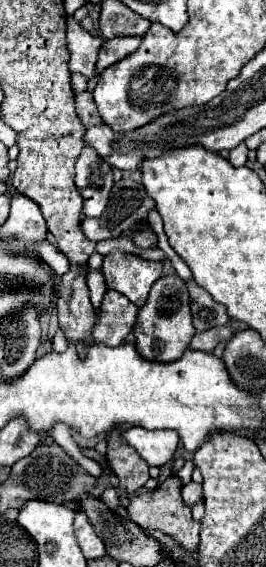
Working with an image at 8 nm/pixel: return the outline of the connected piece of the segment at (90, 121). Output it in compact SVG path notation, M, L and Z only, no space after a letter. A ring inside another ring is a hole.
M81 92L75 96L75 104L77 104L77 114L79 114L79 120L85 128L93 128L93 126L101 126L103 120L95 108L95 102L93 102L93 96L91 92Z

